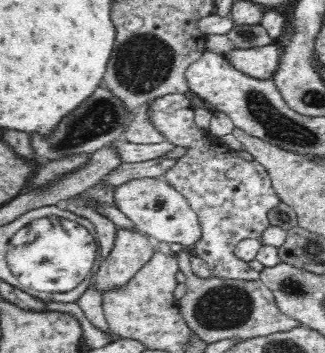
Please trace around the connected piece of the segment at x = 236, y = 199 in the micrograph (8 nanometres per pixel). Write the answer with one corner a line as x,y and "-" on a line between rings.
165,94
157,97
149,103
146,113
148,114
151,126
159,131
164,140
175,148
183,148
183,156
178,159
160,159
138,163
119,163
116,169
110,170
107,175
102,176
98,187
110,191
118,184
124,183
132,178
139,177
163,177
177,191
183,193
190,207
196,212
201,229
200,239
197,239
189,249
193,255
203,257
207,262
213,276
228,278
228,280
259,280
259,272
249,267
249,263
235,256
235,245
246,238
259,238
260,232
267,228
270,222
267,214
274,206
281,202
273,188
268,172
263,165
255,159
245,159
239,155
239,151
223,143
223,139
211,135
208,129
202,129
194,121
194,107
188,94

